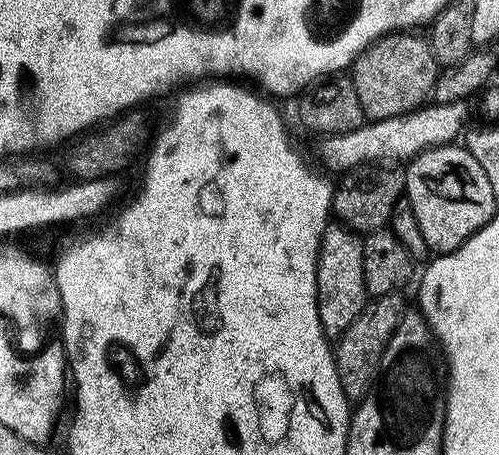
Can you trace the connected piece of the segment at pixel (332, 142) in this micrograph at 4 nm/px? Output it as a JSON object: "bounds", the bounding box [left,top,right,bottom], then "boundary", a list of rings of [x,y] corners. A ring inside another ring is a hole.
{"bounds":[321,102,465,169],"boundary":[[[434,102],[433,107],[423,105],[416,111],[410,111],[407,115],[391,117],[390,119],[378,119],[367,121],[359,129],[348,131],[342,135],[330,135],[322,138],[321,155],[329,167],[345,167],[341,169],[352,169],[366,165],[377,165],[382,161],[397,161],[401,158],[408,161],[420,151],[428,147],[439,147],[449,145],[461,131],[465,123],[464,102],[439,103]]]}

